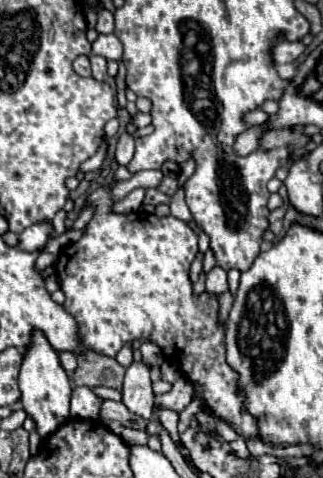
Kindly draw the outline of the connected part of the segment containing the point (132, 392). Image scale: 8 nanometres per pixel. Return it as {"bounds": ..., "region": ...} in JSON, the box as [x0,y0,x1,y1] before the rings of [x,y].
{"bounds":[122,362,154,420],"region":[[[132,362],[124,376],[122,386],[122,404],[128,408],[132,418],[150,420],[154,394],[152,394],[152,380],[150,368],[144,362]]]}

